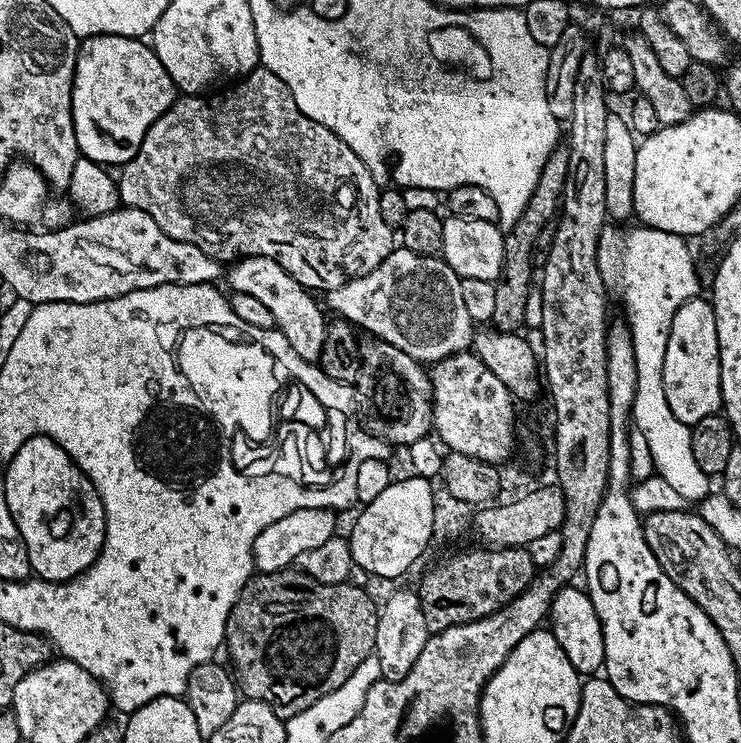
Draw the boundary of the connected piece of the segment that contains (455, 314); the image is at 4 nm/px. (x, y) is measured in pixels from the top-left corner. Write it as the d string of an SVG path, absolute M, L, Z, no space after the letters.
M396 246L377 268L370 270L370 274L331 289L327 293L327 307L332 307L339 319L347 320L357 329L365 328L387 347L402 350L402 354L410 354L410 358L421 362L435 362L472 348L474 323L462 300L460 281L456 271L440 256L414 254L409 248Z

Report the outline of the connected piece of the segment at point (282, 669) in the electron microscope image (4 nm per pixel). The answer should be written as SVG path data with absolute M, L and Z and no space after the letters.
M293 566L277 572L253 575L242 586L230 614L226 618L223 647L232 659L231 671L239 691L249 700L266 702L274 714L287 722L291 716L314 706L318 698L338 690L366 657L376 651L378 638L377 601L372 601L368 588L342 584L327 584L310 578Z

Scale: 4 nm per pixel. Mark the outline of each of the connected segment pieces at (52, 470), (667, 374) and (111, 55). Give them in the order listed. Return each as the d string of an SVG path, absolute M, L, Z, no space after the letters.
M31 436L7 461L5 468L8 469L2 483L6 486L6 506L10 506L10 514L24 539L32 572L41 580L63 582L86 571L104 545L104 507L90 478L49 436Z
M707 299L688 300L674 314L666 342L665 362L662 363L662 382L665 384L666 402L679 422L693 426L707 415L721 411L720 402L720 351L718 350L718 326L716 315Z
M90 36L79 41L76 49L74 82L72 83L72 117L74 118L74 134L80 147L81 157L103 166L111 166L110 164L123 166L128 164L130 158L134 158L134 154L138 154L138 146L142 146L142 138L146 138L146 130L150 130L150 126L154 126L154 122L158 122L158 118L162 118L162 114L166 114L168 107L177 98L178 89L176 83L170 78L170 74L166 74L166 66L162 66L162 62L158 62L156 51L143 39L134 36Z

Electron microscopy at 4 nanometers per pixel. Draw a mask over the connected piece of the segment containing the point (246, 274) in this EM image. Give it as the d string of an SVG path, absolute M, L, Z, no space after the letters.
M246 256L237 259L229 268L232 268L226 272L229 289L258 298L258 302L262 302L266 310L274 314L276 328L287 338L290 346L294 346L298 355L309 362L319 361L328 325L324 316L325 309L316 305L312 297L315 295L299 284L281 264L274 262L274 258Z

